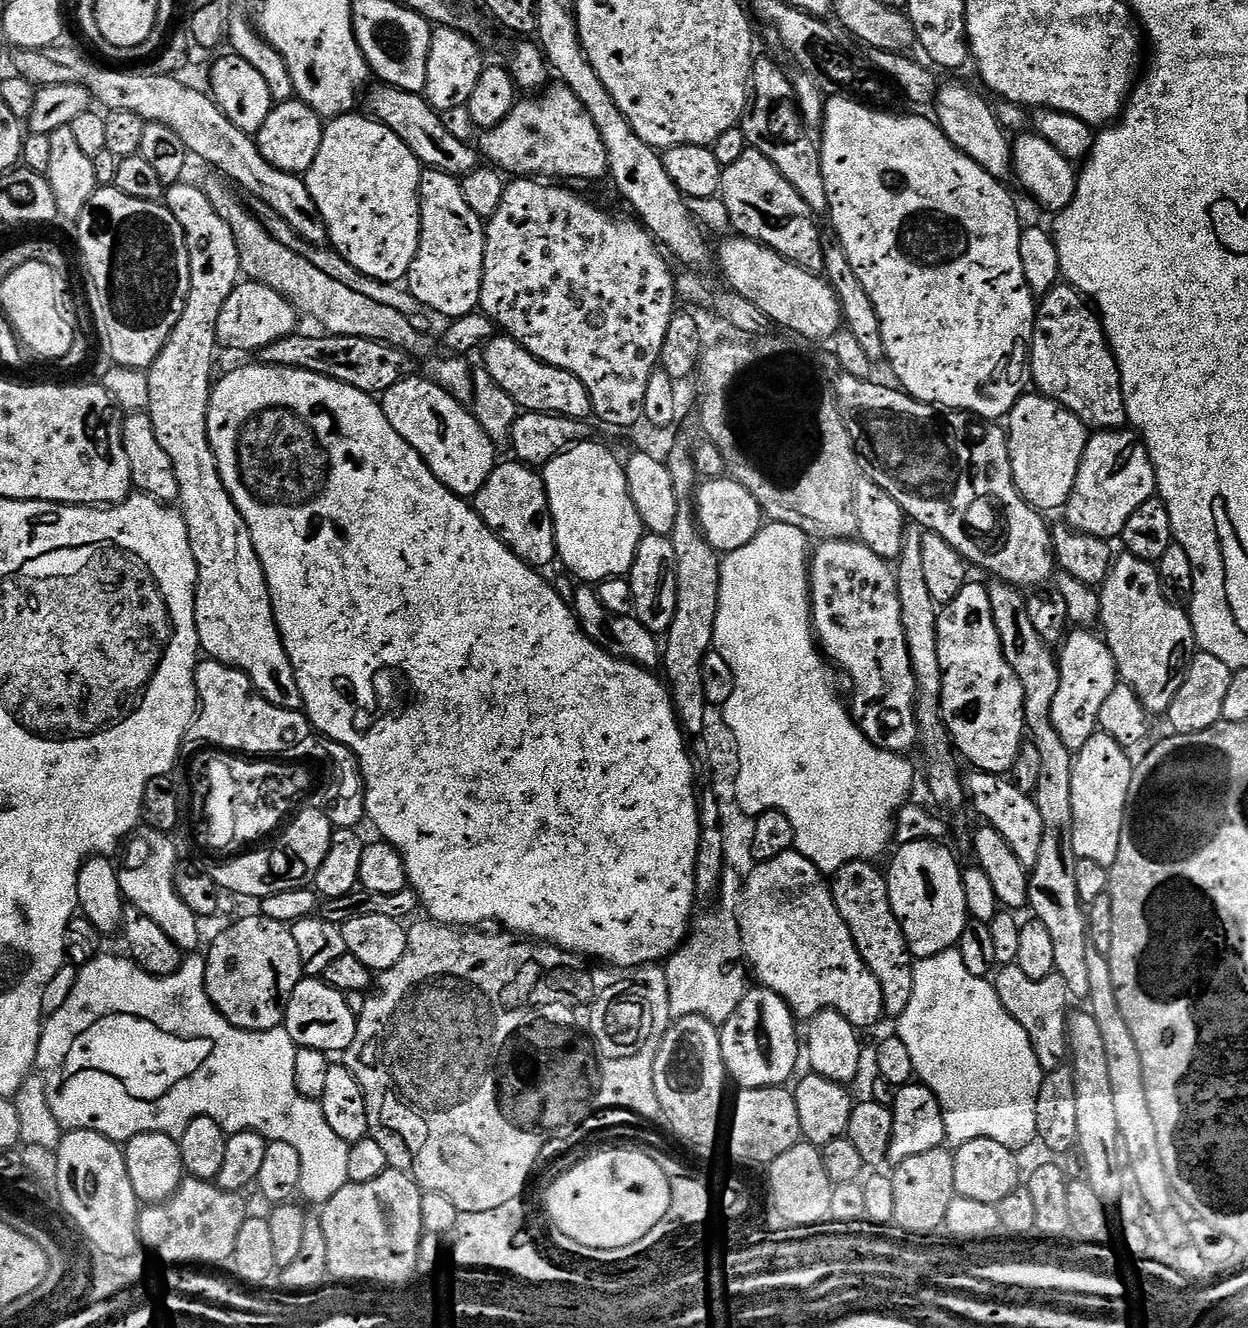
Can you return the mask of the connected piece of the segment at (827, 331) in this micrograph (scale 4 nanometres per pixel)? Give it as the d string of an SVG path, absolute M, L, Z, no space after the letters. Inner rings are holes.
M732 238L718 250L718 262L724 271L727 287L731 291L742 294L777 329L791 334L796 338L808 340L831 341L842 328L842 309L832 289L823 275L808 272L791 264L784 256L780 256L772 248L760 244L757 240ZM785 328L785 329L784 329ZM805 336L805 337L804 337ZM808 339L808 340L807 340Z

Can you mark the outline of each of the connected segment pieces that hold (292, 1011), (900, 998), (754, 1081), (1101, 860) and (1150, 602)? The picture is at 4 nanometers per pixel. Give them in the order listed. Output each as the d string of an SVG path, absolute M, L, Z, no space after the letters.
M301 978L284 1015L283 1027L296 1043L297 1049L313 1048L329 1054L343 1054L356 1037L357 1009L348 1005L349 997L331 988L320 978Z
M855 860L853 864L839 868L830 880L832 897L838 906L838 914L842 914L842 922L850 926L850 934L854 938L854 946L858 946L858 954L862 954L862 962L870 966L882 986L887 1015L899 1018L906 1006L910 1006L910 998L914 994L914 957L890 906L887 875L876 867L875 863Z
M752 986L745 991L744 1000L730 1014L730 1018L720 1028L722 1042L722 1058L728 1071L729 1081L737 1089L746 1088L778 1088L787 1085L788 1079L796 1072L800 1060L802 1064L802 1032L796 1029L797 1017L793 1016L790 1006L778 994L769 988Z
M1097 730L1087 737L1081 748L1074 756L1072 765L1072 779L1074 781L1074 795L1072 805L1074 806L1074 818L1072 819L1071 842L1072 849L1079 859L1090 859L1102 867L1111 869L1113 862L1120 854L1120 843L1122 842L1122 830L1132 795L1132 773L1134 771L1134 760L1131 760L1129 749L1122 747L1112 736L1107 736L1103 730Z
M1131 554L1117 555L1112 561L1110 574L1104 579L1098 591L1100 594L1099 623L1104 624L1102 635L1108 641L1110 650L1116 658L1116 668L1121 681L1138 694L1145 705L1153 713L1167 713L1170 702L1174 702L1174 694L1178 694L1178 686L1186 678L1186 670L1192 657L1196 655L1196 634L1191 615L1184 612L1177 601L1172 600L1164 592L1160 581L1160 569L1151 560L1143 560Z

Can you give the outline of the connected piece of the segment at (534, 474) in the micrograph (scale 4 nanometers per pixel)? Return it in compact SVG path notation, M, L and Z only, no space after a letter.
M511 462L497 463L496 469L486 478L482 490L474 497L476 512L486 522L488 529L518 558L537 570L547 564L556 564L556 531L543 475L527 464Z

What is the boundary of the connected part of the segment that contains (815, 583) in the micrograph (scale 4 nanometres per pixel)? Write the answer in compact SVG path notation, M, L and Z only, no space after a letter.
M859 539L825 540L815 545L810 556L810 595L812 626L819 647L823 655L837 669L840 667L852 683L852 719L872 744L888 752L911 753L911 748L917 747L921 737L917 720L915 670L912 669L906 630L903 629L897 569L889 561L874 554L874 550L870 550L870 546Z

